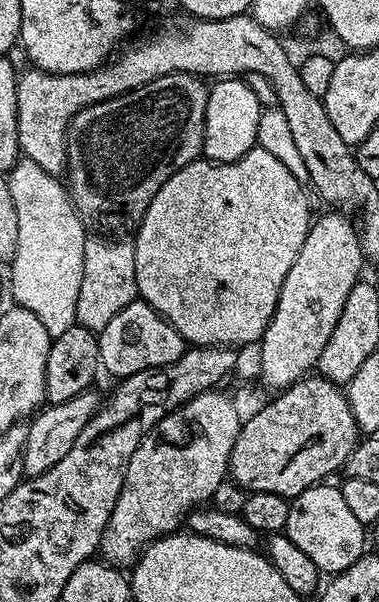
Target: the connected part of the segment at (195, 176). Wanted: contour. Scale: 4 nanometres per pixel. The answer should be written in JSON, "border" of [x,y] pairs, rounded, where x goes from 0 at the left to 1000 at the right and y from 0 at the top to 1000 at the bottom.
{"border":[[[683,244],[662,248],[639,264],[609,267],[607,271],[586,271],[583,274],[546,264],[504,267],[491,277],[480,277],[459,291],[449,291],[449,297],[438,297],[438,304],[427,304],[427,317],[417,317],[417,324],[406,324],[396,344],[385,344],[385,357],[372,360],[364,369],[364,379],[369,379],[369,382],[361,384],[359,394],[354,392],[354,405],[359,410],[354,444],[359,445],[359,483],[367,498],[383,500],[388,507],[406,510],[406,517],[417,517],[417,523],[435,527],[435,530],[441,530],[459,543],[459,550],[470,550],[470,556],[480,556],[499,575],[586,573],[594,576],[636,576],[633,573],[654,573],[662,566],[665,571],[683,568],[686,561],[697,558],[697,551],[712,537],[712,530],[723,523],[723,513],[734,510],[734,493],[744,490],[744,470],[755,470],[755,457],[763,453],[768,440],[776,439],[776,430],[786,430],[786,417],[797,417],[797,404],[807,404],[818,359],[813,360],[813,327],[802,321],[810,321],[805,309],[792,307],[786,297],[776,297],[776,291],[765,291],[765,284],[755,284],[755,277],[744,277],[744,271],[734,271],[734,264],[723,264],[723,257],[712,257],[712,251],[702,251]]]}

